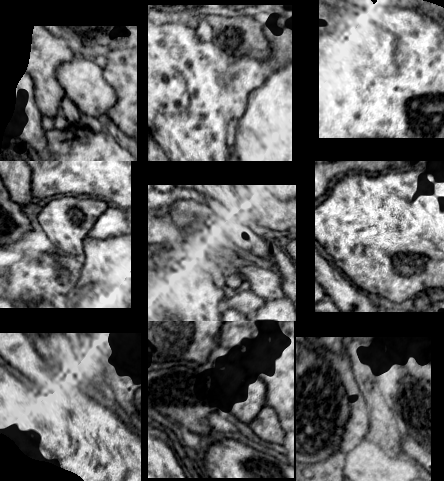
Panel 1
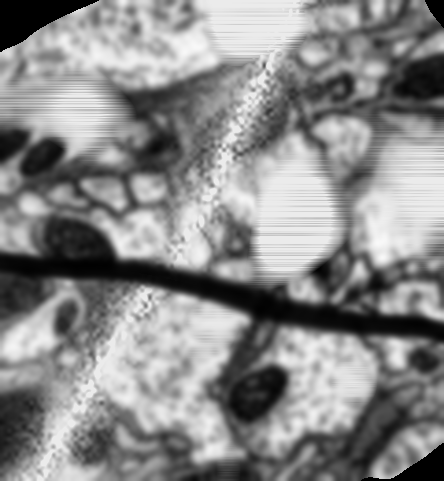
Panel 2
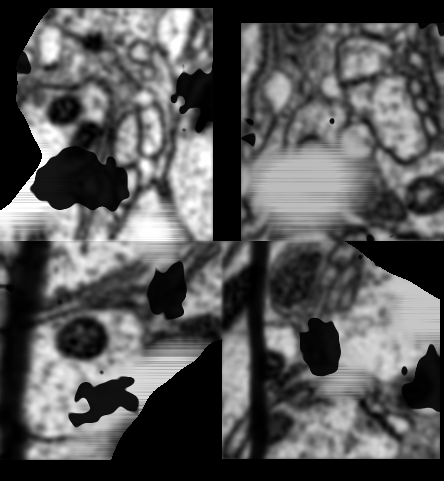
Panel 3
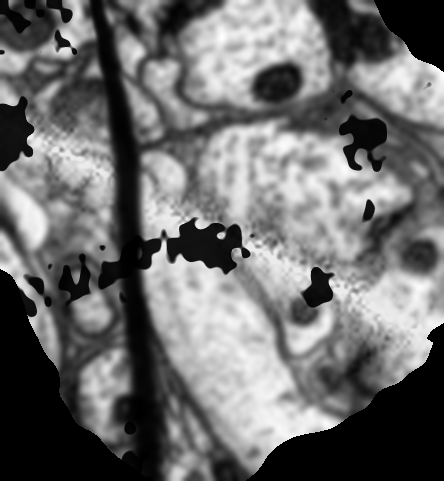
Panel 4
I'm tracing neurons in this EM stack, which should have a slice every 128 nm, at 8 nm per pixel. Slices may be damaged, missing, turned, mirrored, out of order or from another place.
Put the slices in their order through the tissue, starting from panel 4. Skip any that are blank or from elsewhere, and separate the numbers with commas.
4, 3, 2, 1

